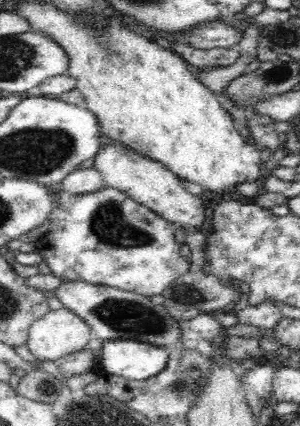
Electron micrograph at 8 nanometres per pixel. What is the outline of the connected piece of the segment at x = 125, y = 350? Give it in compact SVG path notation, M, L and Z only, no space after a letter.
M122 339L104 341L101 352L100 370L132 381L147 381L160 375L169 360L164 347Z

